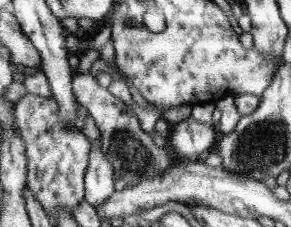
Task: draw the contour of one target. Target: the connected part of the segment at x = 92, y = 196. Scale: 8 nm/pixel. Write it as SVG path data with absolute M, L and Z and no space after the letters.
M101 141L90 142L91 165L86 173L86 198L85 200L98 207L104 203L114 192L115 173L108 159L104 157Z

